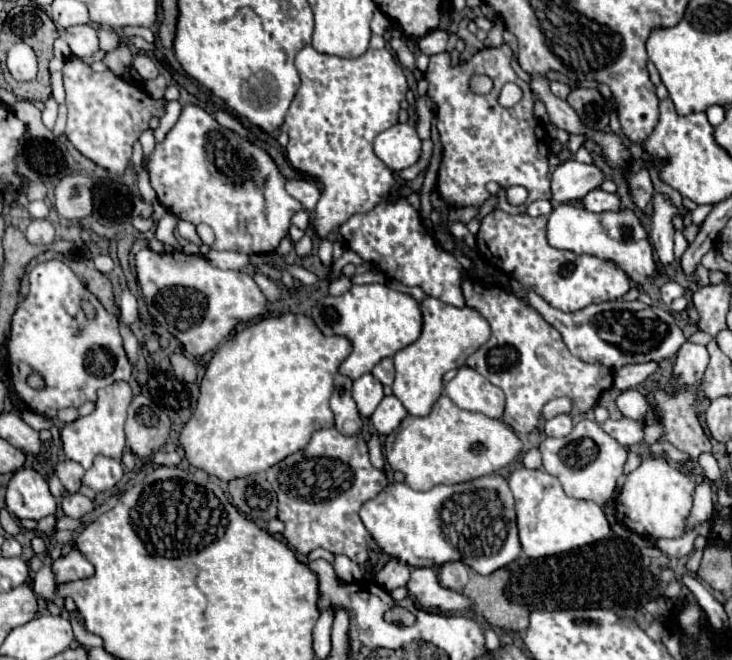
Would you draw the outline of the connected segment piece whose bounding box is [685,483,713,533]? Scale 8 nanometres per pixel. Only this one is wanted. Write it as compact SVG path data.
M699 483L695 493L693 493L693 507L691 507L691 515L687 515L685 533L693 531L703 521L709 521L711 513L713 513L713 507L711 507L711 487L707 483Z

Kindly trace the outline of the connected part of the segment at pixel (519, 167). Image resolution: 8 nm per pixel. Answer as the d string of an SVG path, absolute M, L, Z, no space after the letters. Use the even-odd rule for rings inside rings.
M503 43L499 47L481 49L463 65L452 66L451 56L446 52L430 57L425 71L425 78L429 84L427 93L437 107L437 129L439 129L439 135L443 141L443 159L441 159L441 167L438 171L436 188L450 208L469 207L470 205L481 207L487 199L491 199L491 193L485 187L489 181L497 181L501 185L501 189L509 187L509 185L521 185L529 191L527 201L519 207L511 207L507 201L501 201L501 193L499 193L497 209L503 209L511 215L525 213L527 205L537 199L551 199L551 189L549 189L551 181L549 181L549 163L547 163L549 137L533 113L533 105L537 99L535 99L535 95L531 95L531 91L527 91L527 83L521 81L517 77L517 73L513 71L511 59L513 59L513 51L507 43ZM473 73L489 75L493 79L493 91L489 95L473 95L469 91L469 77ZM507 81L513 81L523 89L523 99L511 109L505 109L497 103L497 95Z

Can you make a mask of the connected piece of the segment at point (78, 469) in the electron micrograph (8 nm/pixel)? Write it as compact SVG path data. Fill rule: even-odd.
M65 459L65 461L57 463L57 475L59 475L63 487L65 487L69 493L75 493L75 491L81 487L81 477L83 477L83 473L85 473L85 469L83 469L79 463L71 461L71 459Z

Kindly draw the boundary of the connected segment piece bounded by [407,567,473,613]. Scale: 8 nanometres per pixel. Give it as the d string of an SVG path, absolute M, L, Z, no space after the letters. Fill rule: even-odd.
M415 567L411 569L411 579L407 583L409 593L413 593L415 603L419 607L435 607L447 613L461 613L471 609L471 599L463 593L445 589L439 585L437 575L431 567Z

